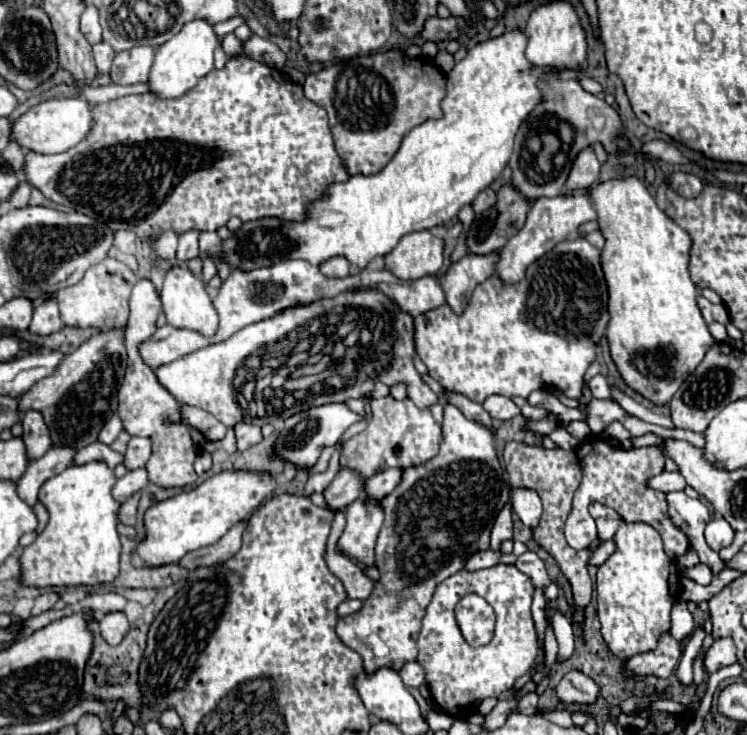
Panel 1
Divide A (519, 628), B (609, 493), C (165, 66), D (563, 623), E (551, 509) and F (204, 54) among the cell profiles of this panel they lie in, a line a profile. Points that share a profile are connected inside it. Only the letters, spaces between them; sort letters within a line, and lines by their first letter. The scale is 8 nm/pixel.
A
B
C F
D
E

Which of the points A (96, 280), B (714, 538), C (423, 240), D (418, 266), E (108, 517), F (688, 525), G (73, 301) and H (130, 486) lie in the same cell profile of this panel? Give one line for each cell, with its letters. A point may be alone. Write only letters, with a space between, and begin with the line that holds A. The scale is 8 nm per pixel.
A G
B
C D
E
F
H

